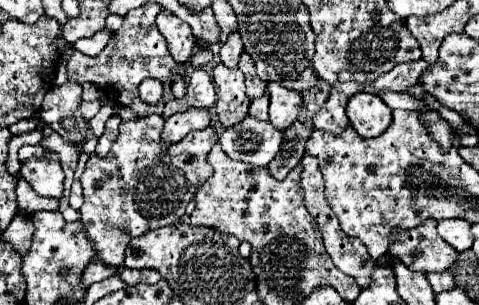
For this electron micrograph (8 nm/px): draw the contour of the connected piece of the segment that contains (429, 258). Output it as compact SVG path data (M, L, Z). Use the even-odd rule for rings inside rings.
M425 220L417 228L401 232L397 240L391 244L389 254L399 258L409 270L415 270L415 272L445 272L455 264L459 252L437 234L437 220Z

